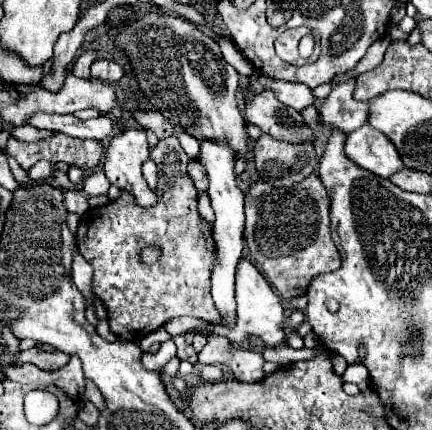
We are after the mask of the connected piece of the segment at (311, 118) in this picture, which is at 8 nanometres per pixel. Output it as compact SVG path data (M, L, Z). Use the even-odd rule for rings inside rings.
M308 107L302 111L302 117L306 119L306 127L312 129L312 141L306 143L288 143L288 141L280 141L274 139L270 135L260 135L258 145L254 145L254 163L256 169L262 177L264 183L272 185L272 187L292 187L296 183L300 183L302 179L306 179L308 175L314 173L314 169L318 167L318 155L316 155L316 133L320 129L320 117L316 107Z

